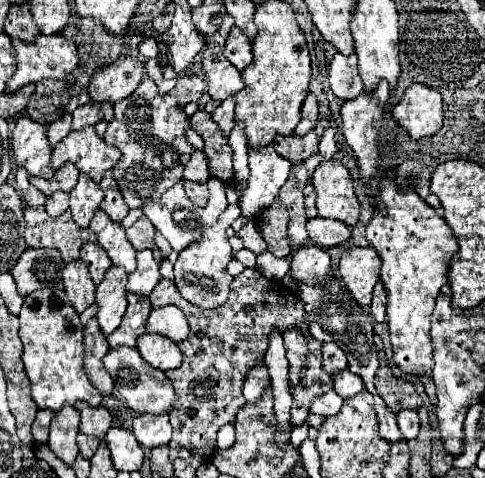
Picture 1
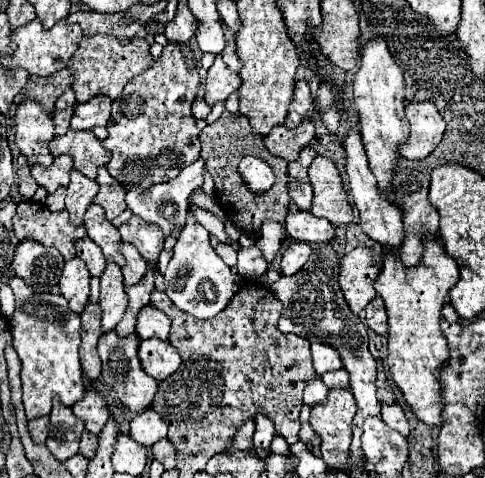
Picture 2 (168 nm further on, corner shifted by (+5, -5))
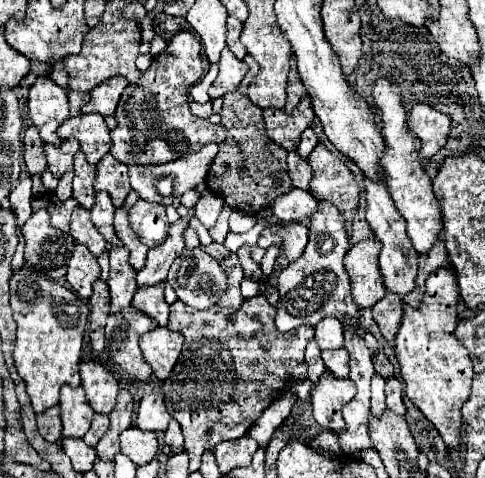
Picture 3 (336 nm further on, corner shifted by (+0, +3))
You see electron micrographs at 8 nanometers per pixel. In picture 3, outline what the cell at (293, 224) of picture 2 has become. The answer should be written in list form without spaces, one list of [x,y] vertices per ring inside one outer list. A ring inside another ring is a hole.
[[[292,188],[274,200],[274,218],[280,222],[300,222],[318,210],[316,198],[308,190]]]

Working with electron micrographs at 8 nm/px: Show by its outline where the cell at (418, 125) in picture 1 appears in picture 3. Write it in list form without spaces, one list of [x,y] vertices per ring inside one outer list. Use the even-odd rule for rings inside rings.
[[[416,104],[410,112],[410,132],[422,142],[420,156],[432,158],[448,140],[450,118],[428,104]]]

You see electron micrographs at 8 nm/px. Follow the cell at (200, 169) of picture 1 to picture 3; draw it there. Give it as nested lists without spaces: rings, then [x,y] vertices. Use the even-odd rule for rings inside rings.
[[[224,206],[224,210],[220,212],[216,224],[208,230],[210,236],[214,238],[214,242],[218,242],[218,244],[222,244],[224,238],[226,238],[226,234],[228,234],[228,216],[230,216],[230,212],[232,212],[232,208],[230,206]]]

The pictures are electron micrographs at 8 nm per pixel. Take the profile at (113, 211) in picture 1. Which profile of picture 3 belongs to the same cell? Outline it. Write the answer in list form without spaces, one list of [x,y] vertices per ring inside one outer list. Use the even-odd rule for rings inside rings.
[[[106,154],[98,164],[96,164],[96,180],[94,180],[96,190],[104,190],[112,196],[112,202],[116,208],[120,208],[130,192],[130,182],[128,182],[128,168],[126,164],[118,162],[112,158],[112,154]]]

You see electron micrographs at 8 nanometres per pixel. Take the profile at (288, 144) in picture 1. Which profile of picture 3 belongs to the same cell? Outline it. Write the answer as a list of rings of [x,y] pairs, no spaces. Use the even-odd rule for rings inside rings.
[[[306,94],[298,108],[294,108],[292,114],[286,114],[284,110],[276,110],[276,108],[266,108],[262,112],[264,116],[264,124],[266,124],[266,134],[280,144],[286,150],[294,150],[298,146],[300,134],[312,126],[314,122],[314,110],[312,110],[312,100]]]

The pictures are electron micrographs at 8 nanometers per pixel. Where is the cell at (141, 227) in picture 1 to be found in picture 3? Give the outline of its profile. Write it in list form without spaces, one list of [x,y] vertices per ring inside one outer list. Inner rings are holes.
[[[138,200],[130,208],[128,214],[130,214],[130,224],[132,224],[134,232],[140,236],[140,240],[146,246],[152,248],[156,244],[162,244],[162,240],[166,240],[168,218],[166,218],[162,204]]]

